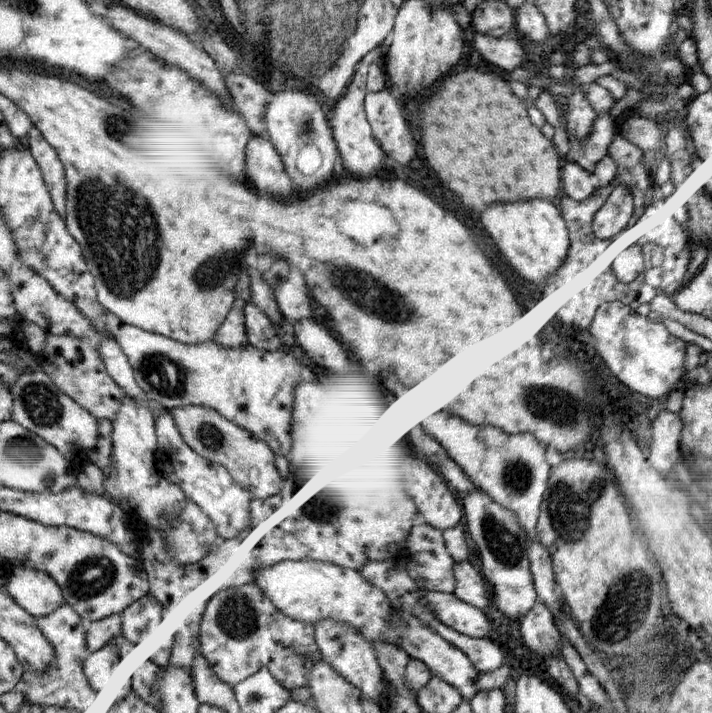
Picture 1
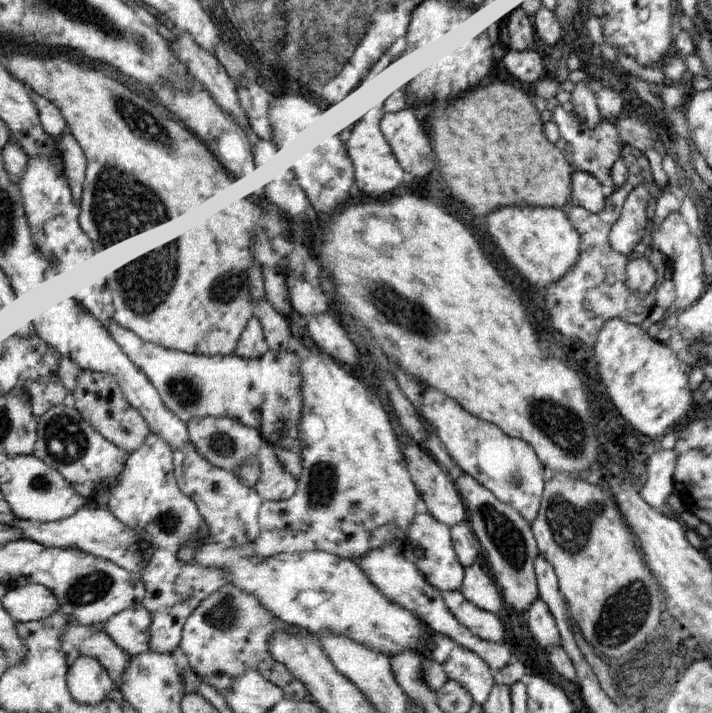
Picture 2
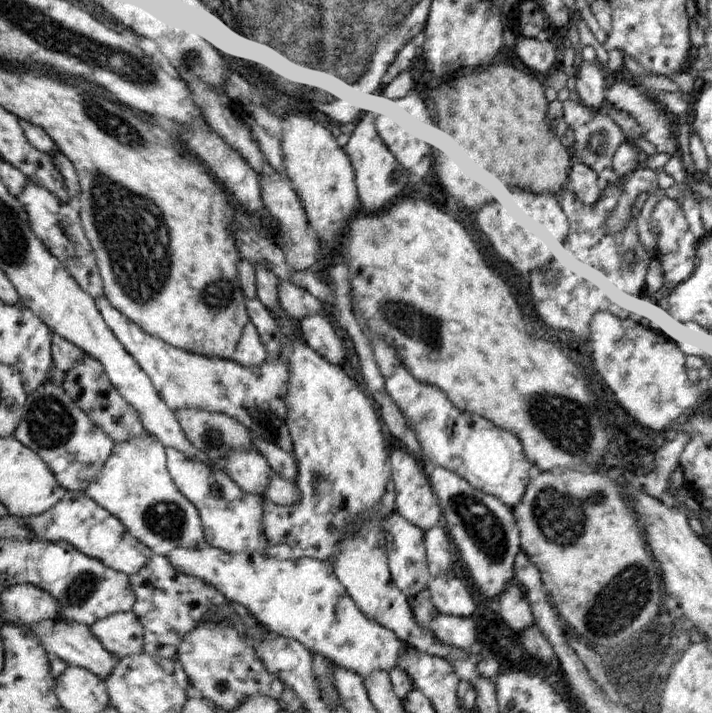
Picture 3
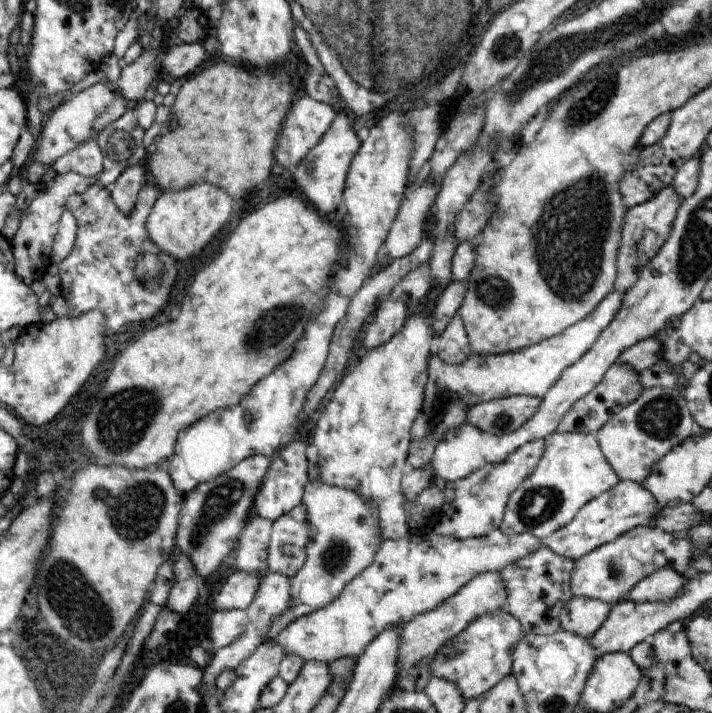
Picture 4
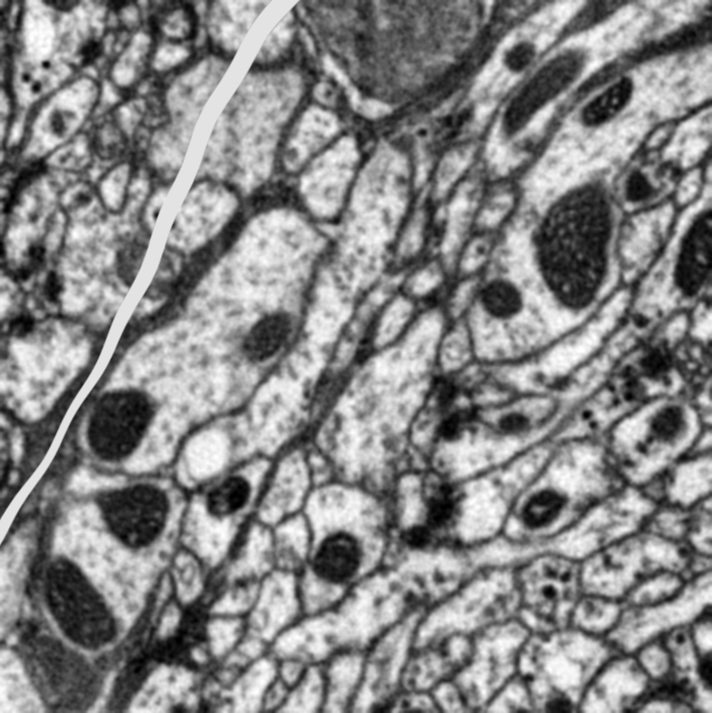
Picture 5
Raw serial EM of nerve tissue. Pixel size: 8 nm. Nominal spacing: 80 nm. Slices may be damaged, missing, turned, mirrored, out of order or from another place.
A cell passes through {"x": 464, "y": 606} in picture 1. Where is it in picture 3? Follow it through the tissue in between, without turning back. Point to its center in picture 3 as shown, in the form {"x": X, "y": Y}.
{"x": 460, "y": 633}

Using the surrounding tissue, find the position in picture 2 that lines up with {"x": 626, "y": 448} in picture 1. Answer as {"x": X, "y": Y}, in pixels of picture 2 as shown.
{"x": 618, "y": 479}

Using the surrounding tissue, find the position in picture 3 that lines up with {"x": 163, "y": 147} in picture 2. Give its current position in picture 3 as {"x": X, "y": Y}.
{"x": 155, "y": 163}

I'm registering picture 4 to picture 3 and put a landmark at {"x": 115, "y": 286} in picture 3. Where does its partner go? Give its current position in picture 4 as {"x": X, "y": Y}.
{"x": 599, "y": 287}

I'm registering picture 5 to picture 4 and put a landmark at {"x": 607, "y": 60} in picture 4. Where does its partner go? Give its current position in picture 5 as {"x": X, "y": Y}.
{"x": 620, "y": 68}

